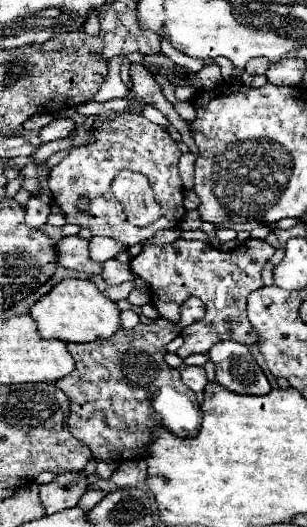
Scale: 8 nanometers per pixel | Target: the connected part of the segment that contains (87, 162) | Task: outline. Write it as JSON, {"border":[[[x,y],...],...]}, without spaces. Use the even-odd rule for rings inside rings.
{"border":[[[116,113],[114,119],[100,123],[94,131],[98,137],[96,143],[70,149],[70,155],[50,171],[48,187],[58,207],[64,211],[66,221],[86,227],[94,235],[114,237],[128,247],[150,239],[160,229],[170,229],[180,217],[178,211],[182,209],[184,199],[184,187],[178,175],[178,159],[182,151],[174,139],[144,115],[128,113]],[[140,175],[148,179],[152,199],[140,195]],[[84,195],[90,199],[88,213],[76,209],[76,201]],[[154,203],[162,207],[158,219],[154,219],[154,213],[148,213],[148,205]]]}

